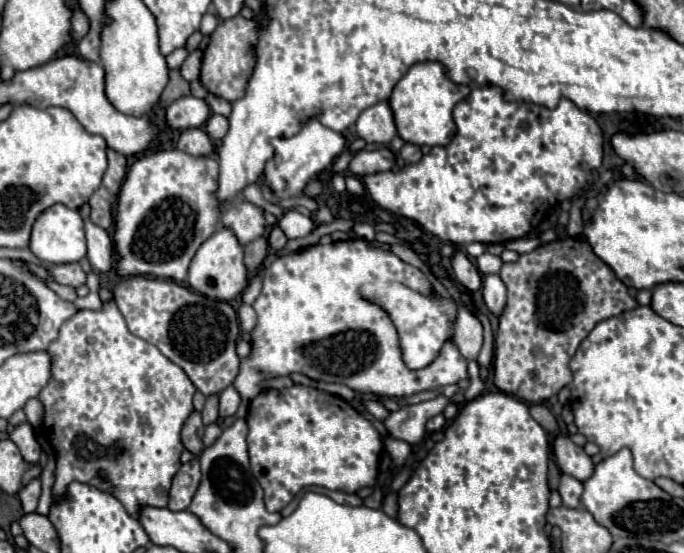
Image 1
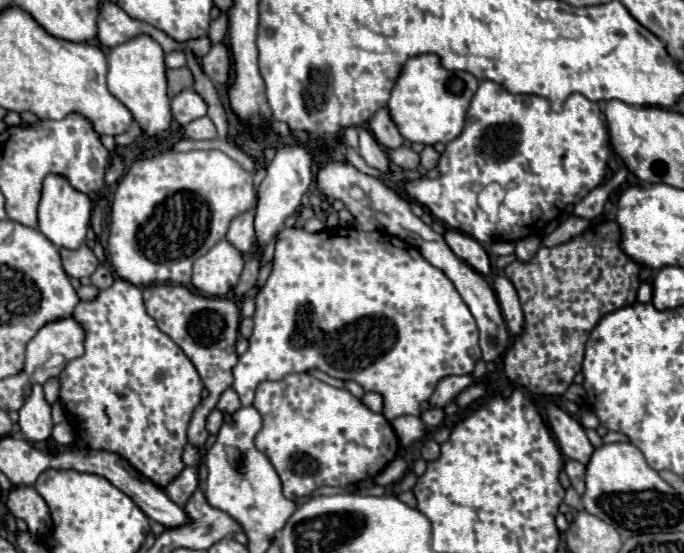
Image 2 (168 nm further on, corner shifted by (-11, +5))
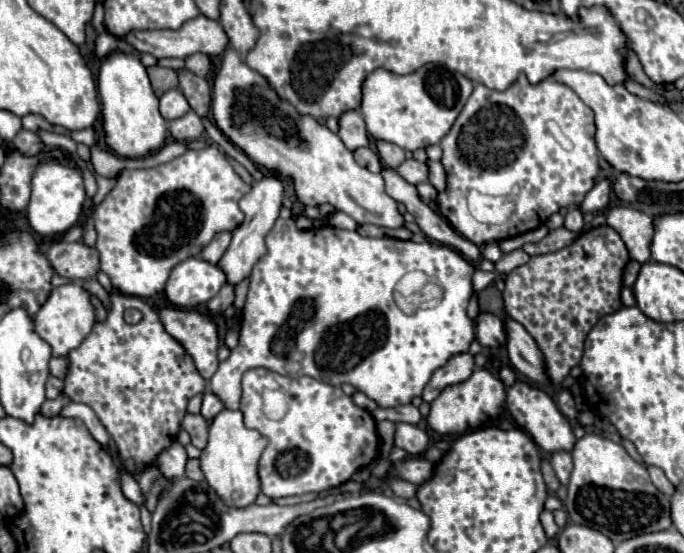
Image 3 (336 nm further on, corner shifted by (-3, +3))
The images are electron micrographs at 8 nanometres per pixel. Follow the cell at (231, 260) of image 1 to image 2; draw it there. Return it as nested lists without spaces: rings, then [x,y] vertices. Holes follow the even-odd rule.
[[[226,239],[214,245],[206,255],[198,257],[192,267],[192,285],[202,295],[226,297],[238,283],[244,261]]]

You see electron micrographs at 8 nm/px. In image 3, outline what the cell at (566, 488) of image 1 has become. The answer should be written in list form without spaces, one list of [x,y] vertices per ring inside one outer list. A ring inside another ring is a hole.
[[[564,451],[556,453],[556,455],[552,455],[550,463],[552,463],[560,483],[568,485],[568,479],[570,479],[570,473],[572,473],[572,457],[570,457],[570,453],[564,453]]]

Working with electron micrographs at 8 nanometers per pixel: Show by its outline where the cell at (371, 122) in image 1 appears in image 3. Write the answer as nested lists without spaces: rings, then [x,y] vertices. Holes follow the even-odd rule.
[[[376,141],[376,151],[378,151],[382,163],[388,165],[390,169],[398,167],[406,159],[404,149],[400,149],[400,147],[396,147],[396,145],[388,143],[388,141]]]

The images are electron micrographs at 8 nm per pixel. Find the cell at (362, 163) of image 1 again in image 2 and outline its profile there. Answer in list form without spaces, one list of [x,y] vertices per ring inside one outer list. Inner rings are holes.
[[[408,147],[392,149],[392,151],[388,151],[388,155],[390,155],[390,159],[392,159],[398,167],[402,167],[402,169],[416,169],[416,167],[420,165],[418,153],[414,153],[414,151],[408,149]]]

